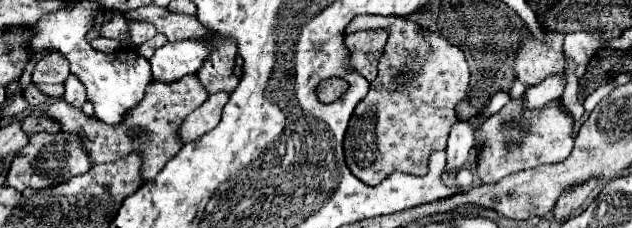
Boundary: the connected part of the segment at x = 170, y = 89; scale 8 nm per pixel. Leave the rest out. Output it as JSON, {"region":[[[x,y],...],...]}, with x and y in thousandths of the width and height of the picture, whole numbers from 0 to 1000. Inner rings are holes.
{"region":[[[297,325],[278,360],[247,360],[241,351],[231,386],[228,430],[199,500],[199,526],[193,526],[184,553],[165,544],[152,509],[136,509],[130,474],[117,474],[104,456],[101,430],[92,430],[89,447],[79,456],[79,482],[73,482],[76,509],[85,509],[98,544],[98,570],[104,579],[120,579],[130,596],[136,658],[146,684],[149,719],[171,719],[184,711],[190,693],[199,693],[209,667],[218,667],[225,693],[225,737],[222,772],[228,798],[237,798],[256,737],[259,719],[282,675],[282,658],[291,640],[282,561],[291,535],[291,518],[310,482],[323,439],[329,430],[329,395],[316,368],[310,325]]]}

